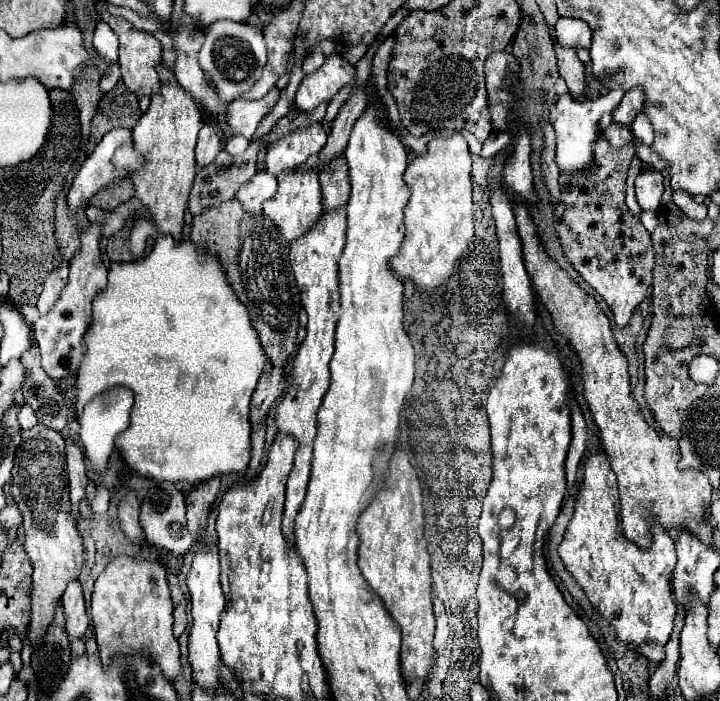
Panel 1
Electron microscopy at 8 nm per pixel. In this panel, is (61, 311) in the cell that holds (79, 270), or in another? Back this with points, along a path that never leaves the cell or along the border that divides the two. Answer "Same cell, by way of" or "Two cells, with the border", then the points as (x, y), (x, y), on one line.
Same cell, by way of (72, 290)

